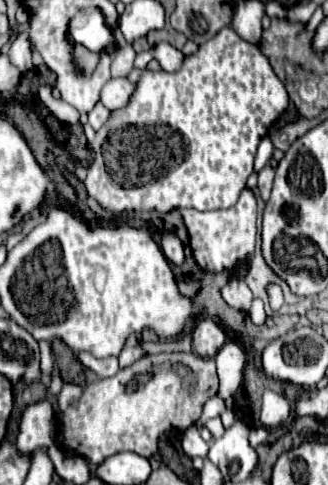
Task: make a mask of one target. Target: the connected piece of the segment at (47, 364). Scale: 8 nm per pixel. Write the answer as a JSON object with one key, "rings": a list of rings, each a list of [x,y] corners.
{"rings":[[[39,341],[39,349],[41,349],[41,373],[45,379],[49,379],[53,375],[53,369],[55,369],[55,363],[51,357],[51,343]]]}

